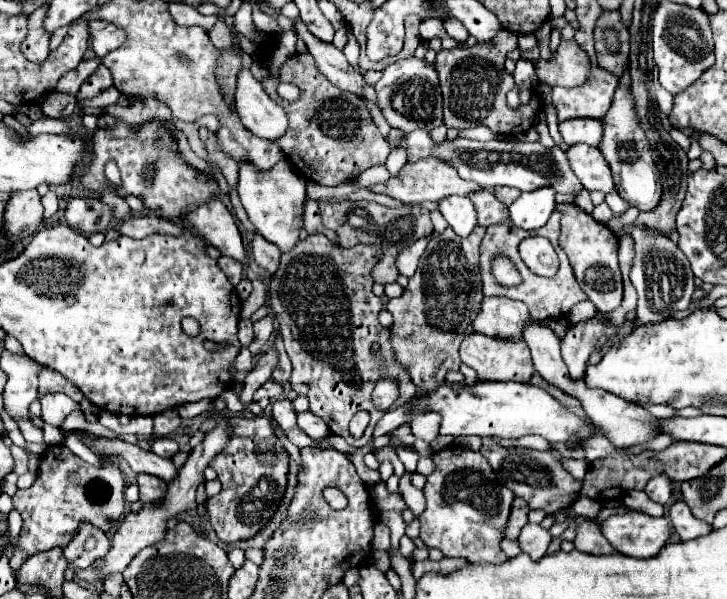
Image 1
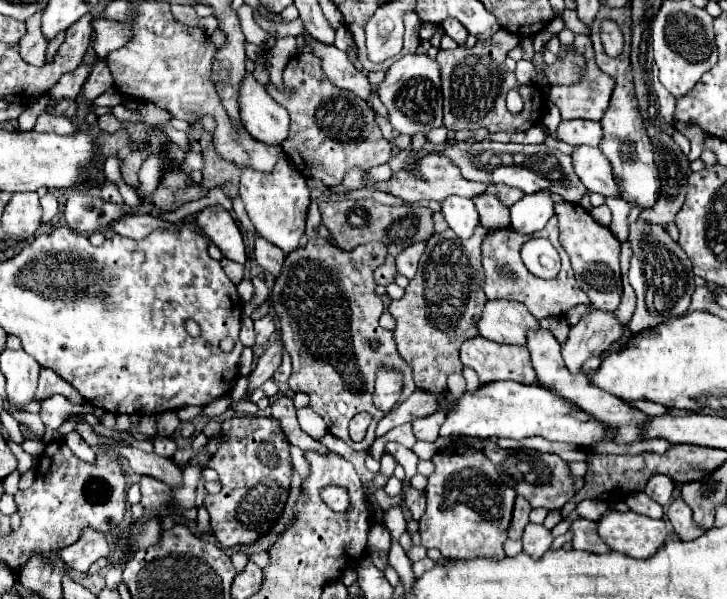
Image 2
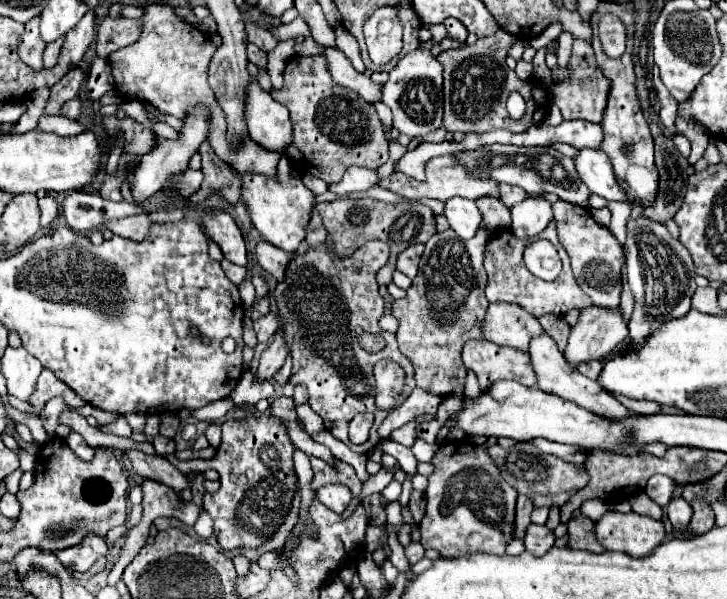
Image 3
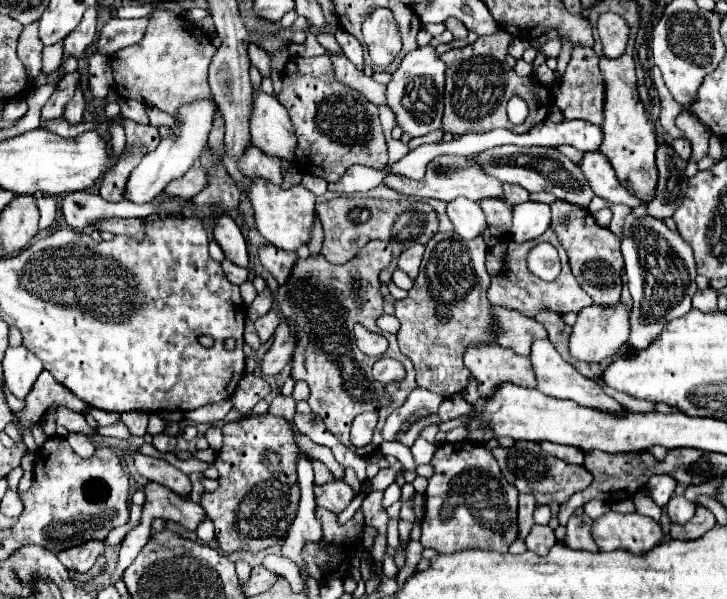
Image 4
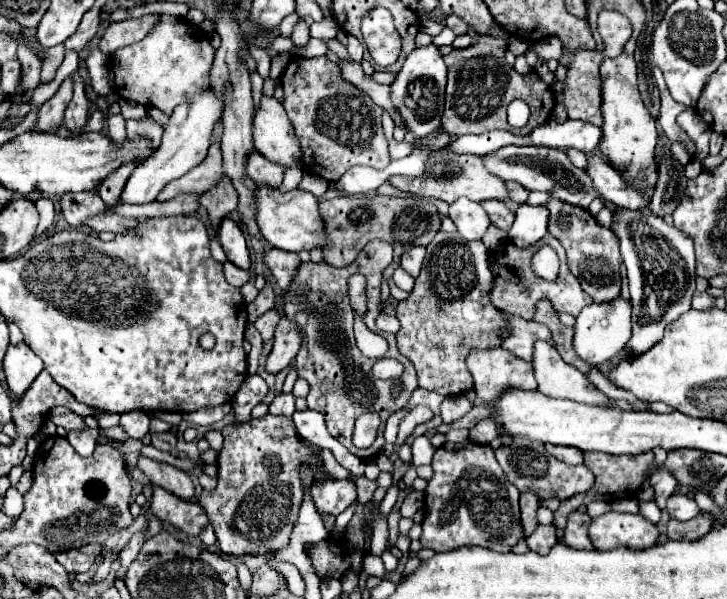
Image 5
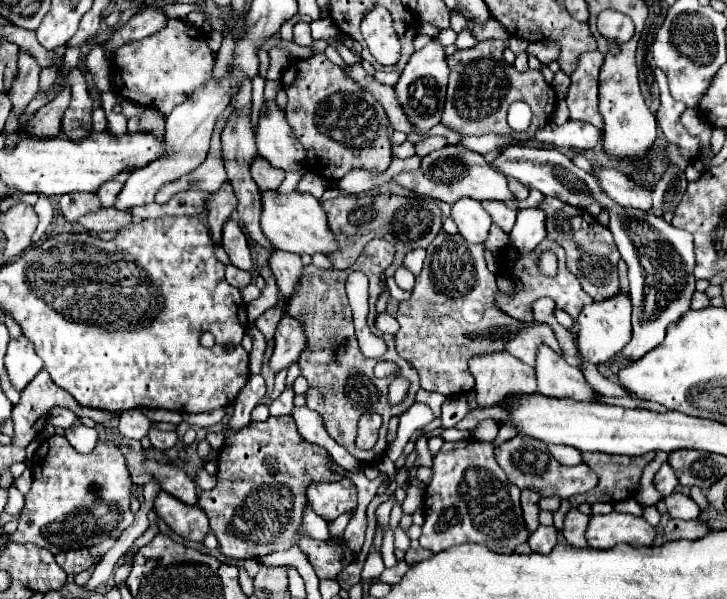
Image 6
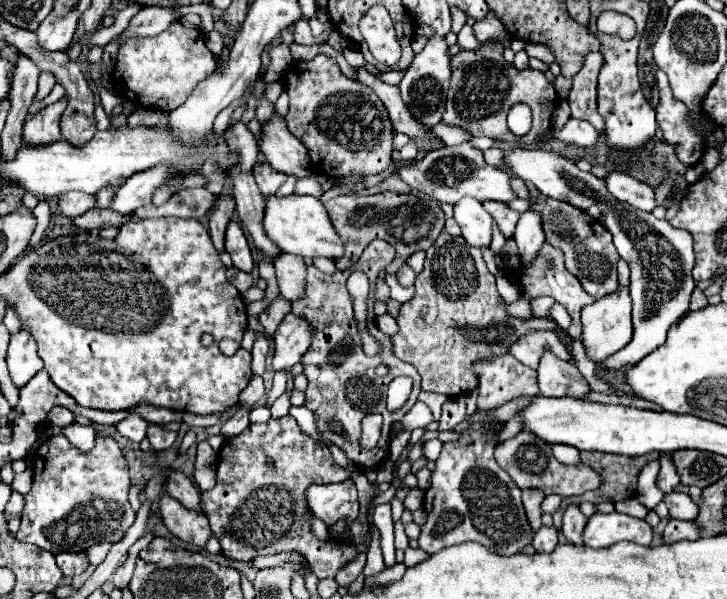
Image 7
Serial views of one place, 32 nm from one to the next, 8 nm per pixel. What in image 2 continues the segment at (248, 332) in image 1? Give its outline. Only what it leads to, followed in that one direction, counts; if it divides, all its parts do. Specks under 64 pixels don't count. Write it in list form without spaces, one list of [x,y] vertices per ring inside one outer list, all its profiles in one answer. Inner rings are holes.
[[[244,318],[242,320],[242,332],[240,332],[240,340],[244,346],[254,346],[254,328],[252,328],[252,320]]]

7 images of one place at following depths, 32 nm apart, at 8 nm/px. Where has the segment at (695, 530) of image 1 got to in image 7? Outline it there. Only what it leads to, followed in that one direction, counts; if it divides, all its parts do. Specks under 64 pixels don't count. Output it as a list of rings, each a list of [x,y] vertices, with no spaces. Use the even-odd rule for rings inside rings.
[[[670,492],[664,498],[668,510],[670,510],[670,518],[676,520],[694,520],[698,516],[698,506],[696,502],[692,502],[692,498],[686,492]]]

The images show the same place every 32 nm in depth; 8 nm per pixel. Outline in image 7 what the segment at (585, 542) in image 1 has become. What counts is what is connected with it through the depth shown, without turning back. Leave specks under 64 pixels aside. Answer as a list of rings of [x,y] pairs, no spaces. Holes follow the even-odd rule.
[[[570,504],[564,510],[564,518],[562,518],[562,532],[566,536],[566,540],[570,544],[580,546],[582,544],[582,532],[584,532],[584,524],[586,524],[586,516],[580,512],[580,508],[576,504]]]

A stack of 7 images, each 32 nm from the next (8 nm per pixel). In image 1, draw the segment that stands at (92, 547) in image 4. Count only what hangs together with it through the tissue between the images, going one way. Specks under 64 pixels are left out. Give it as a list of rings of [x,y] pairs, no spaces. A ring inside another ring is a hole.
[[[82,524],[80,532],[72,538],[72,542],[64,548],[64,558],[70,566],[86,570],[94,560],[104,558],[110,550],[110,540],[92,524]]]

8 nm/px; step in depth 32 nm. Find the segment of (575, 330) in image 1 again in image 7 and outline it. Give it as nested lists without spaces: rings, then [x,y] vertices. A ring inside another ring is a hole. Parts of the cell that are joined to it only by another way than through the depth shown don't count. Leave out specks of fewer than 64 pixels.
[[[618,286],[616,292],[596,300],[582,312],[582,344],[586,348],[586,354],[600,364],[606,360],[610,354],[618,352],[632,340],[632,300],[630,300],[630,288],[628,286]]]

